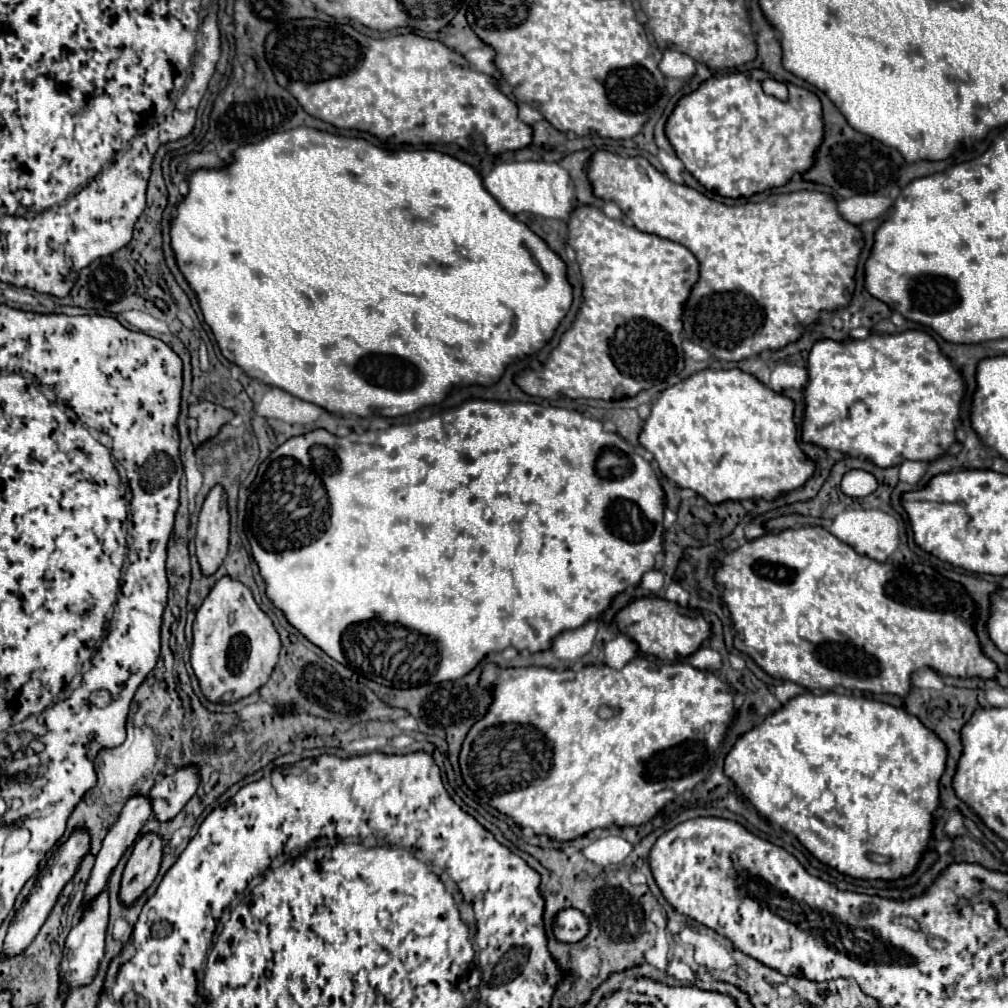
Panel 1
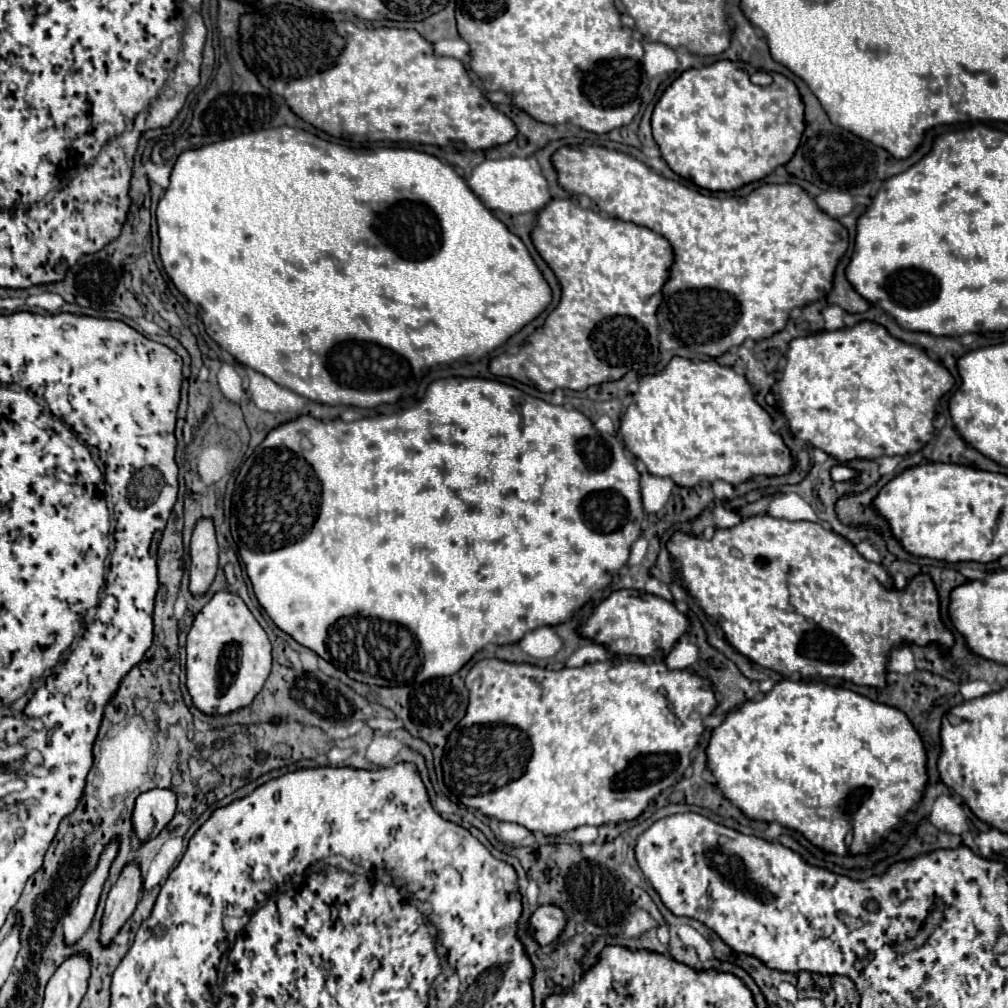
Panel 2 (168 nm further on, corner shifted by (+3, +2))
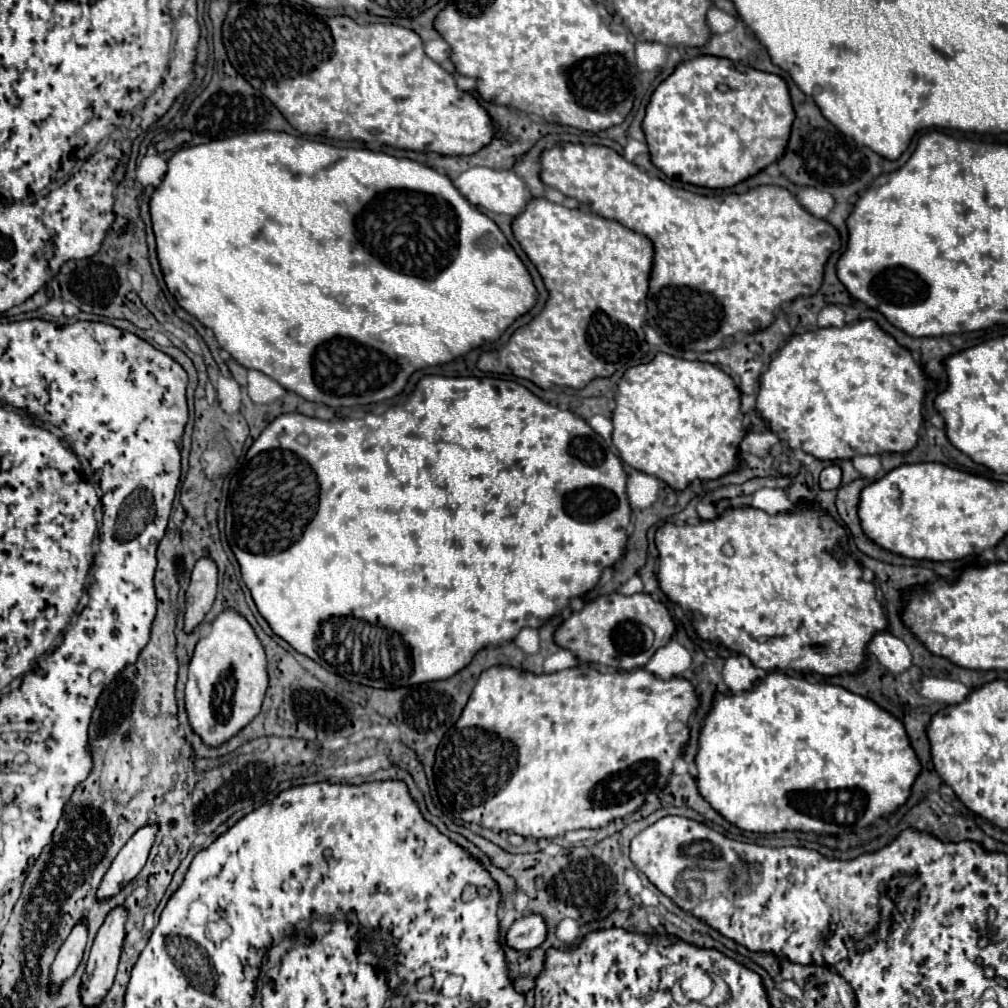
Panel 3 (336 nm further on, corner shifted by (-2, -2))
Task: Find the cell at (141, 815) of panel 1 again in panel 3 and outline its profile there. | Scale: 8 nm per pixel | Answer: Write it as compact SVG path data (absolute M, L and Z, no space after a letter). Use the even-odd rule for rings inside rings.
M77 925L71 931L71 935L67 937L67 941L63 943L63 947L59 949L55 961L51 963L49 993L59 993L59 987L63 985L63 981L75 973L75 969L83 957L85 941L87 941L87 929L85 929L85 925Z

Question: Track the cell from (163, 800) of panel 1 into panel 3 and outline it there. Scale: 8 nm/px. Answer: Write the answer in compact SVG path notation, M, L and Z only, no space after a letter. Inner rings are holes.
M141 827L127 843L125 847L119 851L119 855L113 859L111 867L107 869L107 873L101 879L101 885L95 893L97 901L105 901L115 897L145 865L149 849L153 845L157 827Z

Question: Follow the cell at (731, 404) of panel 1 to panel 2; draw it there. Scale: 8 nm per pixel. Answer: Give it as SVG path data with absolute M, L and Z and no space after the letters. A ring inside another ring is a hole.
M674 357L660 375L640 377L640 387L622 415L620 433L632 451L652 475L670 477L680 487L696 487L718 479L740 485L754 477L788 475L794 469L794 459L784 439L772 431L770 413L758 405L754 391L744 375L732 367L722 367L716 361L690 361Z

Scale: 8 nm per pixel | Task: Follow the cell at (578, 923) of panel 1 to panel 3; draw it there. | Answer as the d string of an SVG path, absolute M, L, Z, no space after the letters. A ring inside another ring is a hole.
M527 915L527 917L517 919L509 927L505 941L511 949L527 951L527 949L541 945L545 941L545 937L547 937L547 925L545 925L543 917L541 915Z

